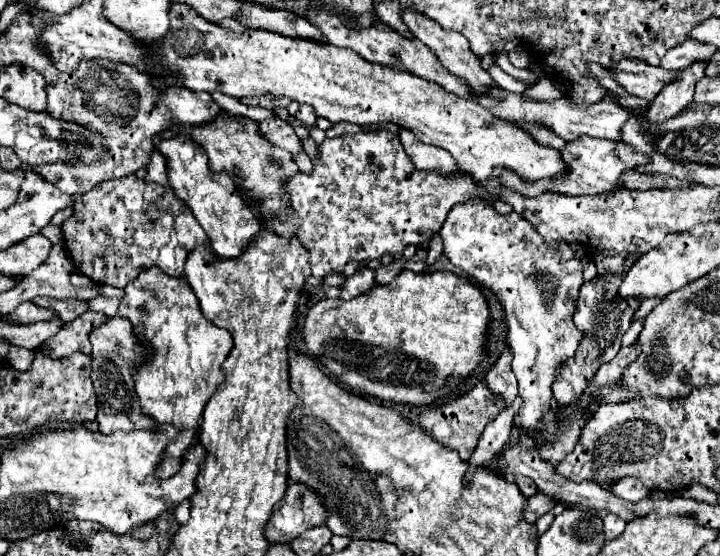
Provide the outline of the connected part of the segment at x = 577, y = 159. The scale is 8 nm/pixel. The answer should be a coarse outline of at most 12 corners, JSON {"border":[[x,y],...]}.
{"border":[[592,137],[560,151],[568,173],[522,181],[496,175],[524,197],[600,195],[620,189],[626,169],[650,159],[620,141]]}

